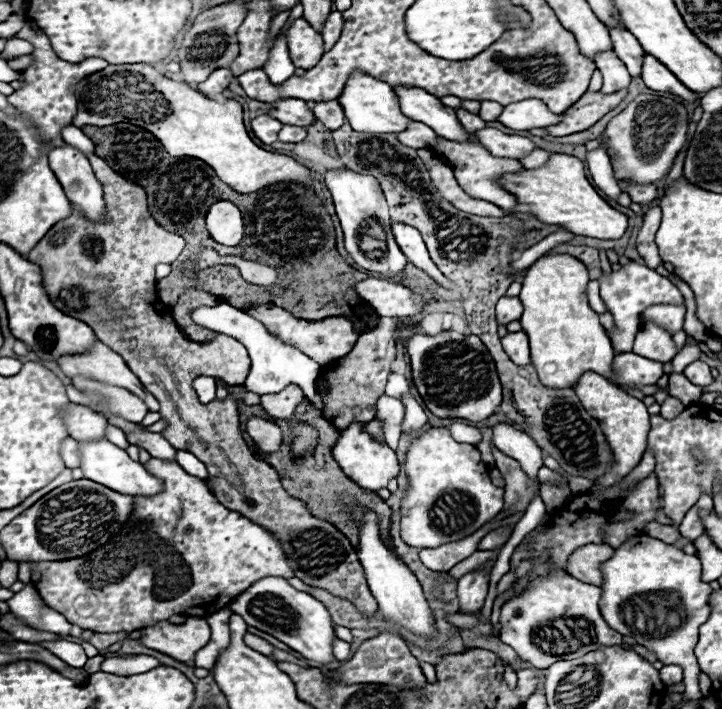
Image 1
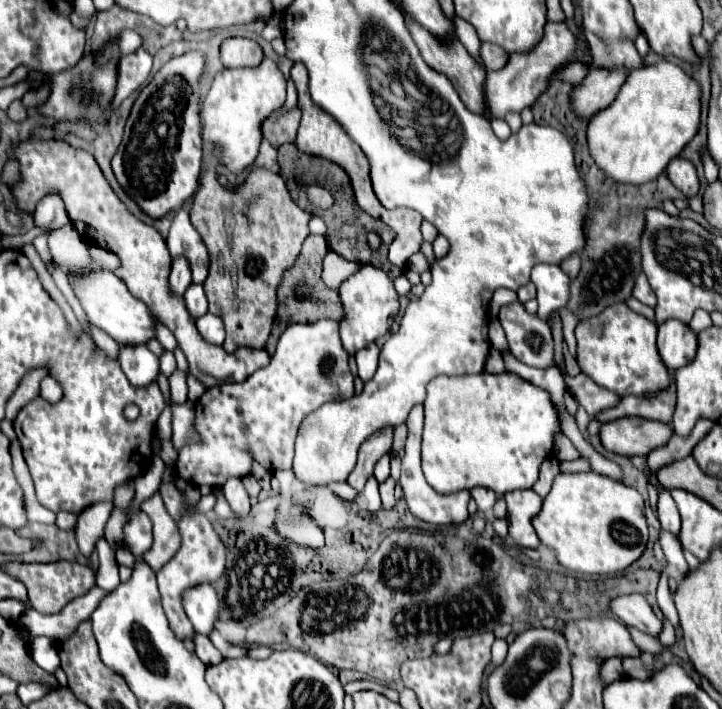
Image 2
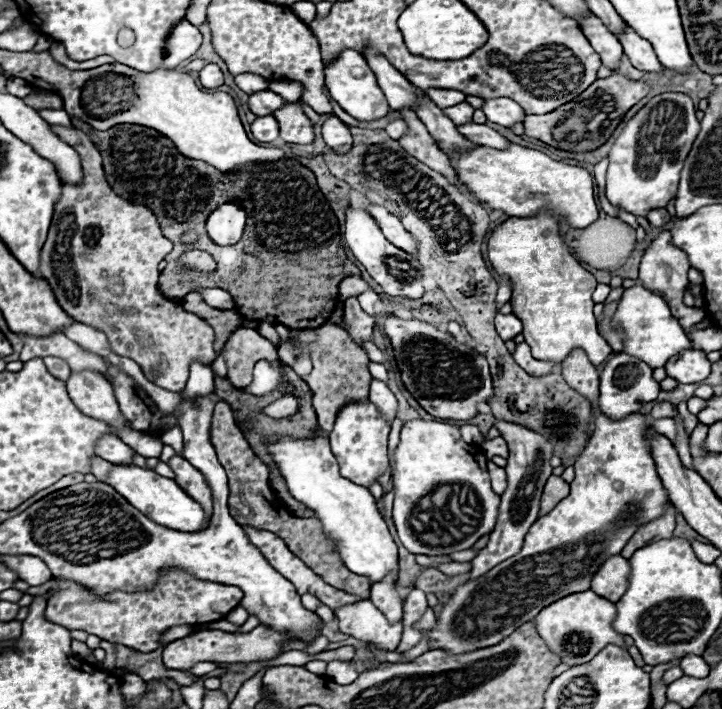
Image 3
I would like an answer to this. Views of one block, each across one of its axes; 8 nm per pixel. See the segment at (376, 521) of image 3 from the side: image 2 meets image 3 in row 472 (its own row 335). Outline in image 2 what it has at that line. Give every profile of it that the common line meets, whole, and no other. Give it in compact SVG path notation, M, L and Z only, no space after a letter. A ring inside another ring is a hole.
M336 320L292 324L280 336L276 352L266 368L254 372L244 382L224 382L208 388L206 394L194 404L194 430L198 432L198 440L180 448L178 460L174 464L174 474L188 484L206 484L212 488L220 488L232 476L244 478L246 474L250 474L252 462L262 464L270 472L290 468L292 464L288 464L288 458L294 454L294 438L300 422L328 400L350 398L354 394L354 378L348 368L348 352L340 342L338 330L340 326ZM324 366L328 366L330 372L324 372Z

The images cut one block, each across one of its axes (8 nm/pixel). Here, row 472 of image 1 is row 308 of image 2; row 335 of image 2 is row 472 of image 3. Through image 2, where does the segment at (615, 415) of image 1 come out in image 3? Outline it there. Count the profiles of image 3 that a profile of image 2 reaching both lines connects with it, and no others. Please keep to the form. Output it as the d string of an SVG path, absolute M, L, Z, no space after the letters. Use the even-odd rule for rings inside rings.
M574 350L562 364L562 376L564 380L582 396L588 398L594 410L594 424L596 430L582 452L580 460L576 460L576 478L570 484L570 494L556 504L552 512L538 518L532 528L526 534L524 546L520 554L500 562L492 572L482 576L480 580L466 582L458 586L458 590L450 596L450 600L444 604L440 616L438 616L438 628L430 630L430 648L436 650L448 650L448 652L470 652L476 648L486 648L492 644L498 644L502 636L512 634L520 624L532 620L540 608L554 602L556 598L568 596L572 592L584 592L588 590L588 584L598 568L600 562L604 562L608 556L620 554L632 532L646 520L654 520L664 512L664 504L668 504L668 494L664 492L664 486L656 474L656 466L650 454L648 446L648 416L646 414L628 414L620 420L612 420L600 412L598 406L598 370L588 362L586 354L582 350Z

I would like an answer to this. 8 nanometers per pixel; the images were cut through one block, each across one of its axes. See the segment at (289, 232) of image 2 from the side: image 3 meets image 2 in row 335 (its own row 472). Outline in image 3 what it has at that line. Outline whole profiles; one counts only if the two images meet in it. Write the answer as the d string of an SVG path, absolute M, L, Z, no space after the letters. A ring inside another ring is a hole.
M223 400L216 404L214 414L212 414L210 442L214 444L218 460L228 474L228 484L230 484L228 506L230 506L234 520L242 526L272 530L274 534L278 534L288 544L290 552L300 556L300 560L304 560L304 564L308 568L312 568L318 576L322 576L324 582L336 586L336 588L342 588L344 592L354 594L362 600L368 600L368 596L370 596L368 578L350 572L342 564L338 552L334 550L334 542L328 536L324 536L322 522L318 518L296 518L290 514L290 510L282 502L276 500L276 494L268 484L268 474L270 474L268 466L250 450L246 438L242 438L242 430L236 426L230 405Z

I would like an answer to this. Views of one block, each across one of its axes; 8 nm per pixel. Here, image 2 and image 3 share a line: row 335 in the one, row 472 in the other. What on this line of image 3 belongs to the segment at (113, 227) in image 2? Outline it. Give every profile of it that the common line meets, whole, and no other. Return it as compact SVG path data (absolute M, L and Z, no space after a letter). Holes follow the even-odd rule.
M172 456L168 460L168 466L174 470L176 482L184 488L184 492L188 492L188 496L192 496L202 506L202 510L208 516L210 508L212 508L212 496L210 496L210 488L206 484L204 476L196 468L192 468L192 464L188 464L180 456Z

